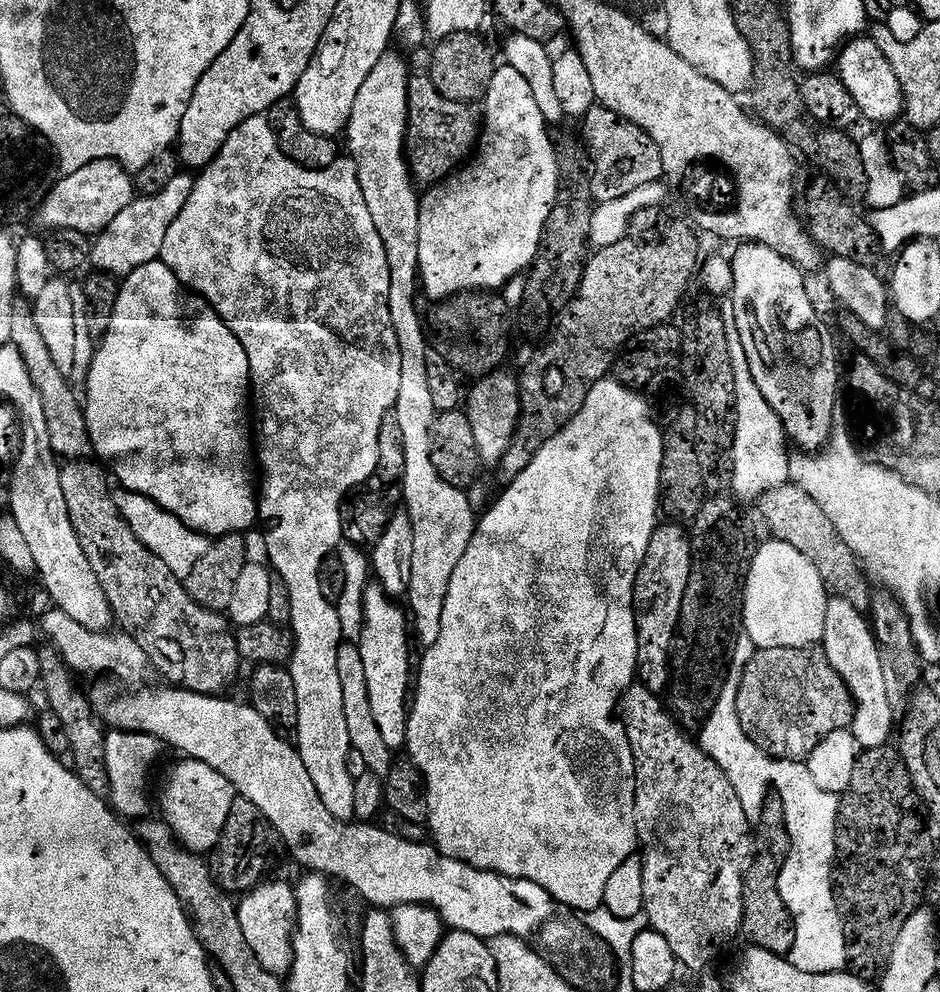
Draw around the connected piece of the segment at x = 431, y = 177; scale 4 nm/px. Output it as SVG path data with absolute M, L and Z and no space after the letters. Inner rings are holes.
M431 75L409 79L406 152L417 185L431 186L447 180L473 155L481 131L482 112L476 104L446 98L434 86Z

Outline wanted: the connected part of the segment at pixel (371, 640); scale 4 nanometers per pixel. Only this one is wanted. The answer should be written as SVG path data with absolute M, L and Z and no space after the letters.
M369 583L364 594L364 629L358 637L358 647L366 666L370 706L386 746L393 750L403 749L408 743L410 685L414 680L414 660L412 664L412 652L408 649L410 620L405 609L396 604L399 603L387 595L379 583Z

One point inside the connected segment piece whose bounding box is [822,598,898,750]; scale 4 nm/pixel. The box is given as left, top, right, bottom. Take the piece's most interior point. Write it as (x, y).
(849, 644)

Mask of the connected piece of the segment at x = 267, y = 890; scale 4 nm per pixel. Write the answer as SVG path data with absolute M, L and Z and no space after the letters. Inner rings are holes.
M267 880L254 891L245 893L237 903L239 925L246 942L264 969L279 976L287 975L294 963L293 938L298 919L295 887L286 880Z

